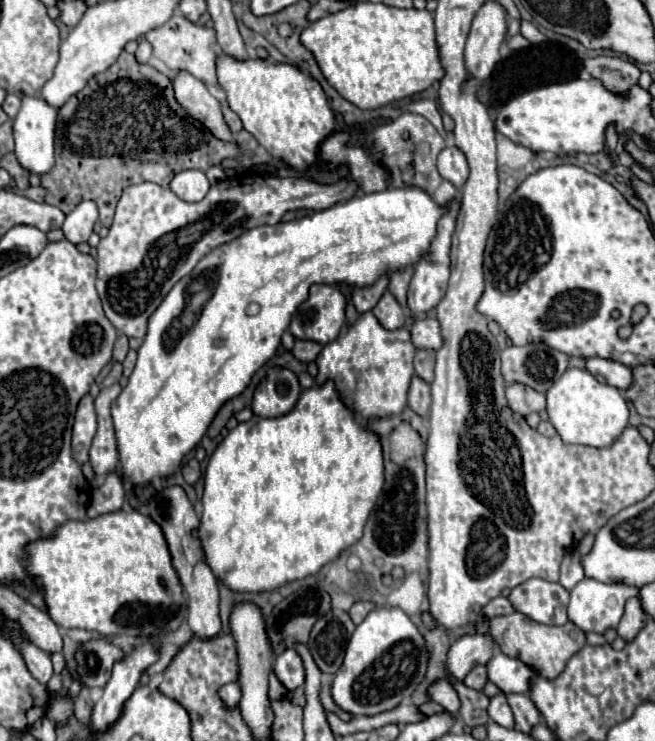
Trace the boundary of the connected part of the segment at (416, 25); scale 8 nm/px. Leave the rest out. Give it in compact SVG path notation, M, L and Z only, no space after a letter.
M361 2L349 6L347 10L329 14L317 22L313 22L307 30L303 30L301 42L315 54L319 68L323 70L327 82L351 104L363 110L373 110L387 106L391 102L409 98L417 92L427 90L435 80L445 76L445 68L439 58L439 48L435 40L435 24L433 14L417 8L393 8L387 4Z

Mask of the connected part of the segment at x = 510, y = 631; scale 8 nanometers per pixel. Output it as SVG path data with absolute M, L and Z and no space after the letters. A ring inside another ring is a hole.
M521 612L491 618L491 638L503 654L527 662L529 666L537 668L537 674L545 678L555 678L565 668L567 660L585 644L585 632L579 630L573 622L567 622L563 626L547 626L531 620Z

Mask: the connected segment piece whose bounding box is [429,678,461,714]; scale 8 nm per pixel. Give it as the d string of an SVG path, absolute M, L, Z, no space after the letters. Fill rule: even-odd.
M441 678L439 682L435 682L435 684L431 686L429 696L431 696L431 700L439 702L445 710L449 710L449 712L453 712L453 714L455 714L455 712L459 710L459 706L461 706L455 688L453 688L445 678Z

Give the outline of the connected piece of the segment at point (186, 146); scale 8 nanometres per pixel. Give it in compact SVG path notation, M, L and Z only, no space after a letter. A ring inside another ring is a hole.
M121 52L111 68L93 76L81 92L73 94L63 104L61 110L55 134L55 166L41 174L41 186L47 190L45 202L69 214L81 200L95 200L99 206L99 220L107 228L113 222L115 206L127 186L155 182L167 188L171 178L181 170L197 168L205 172L213 164L221 164L221 160L237 158L241 154L235 142L215 138L201 122L187 116L187 112L175 102L171 80L165 74L157 72L149 64L137 64L135 56L127 52Z

